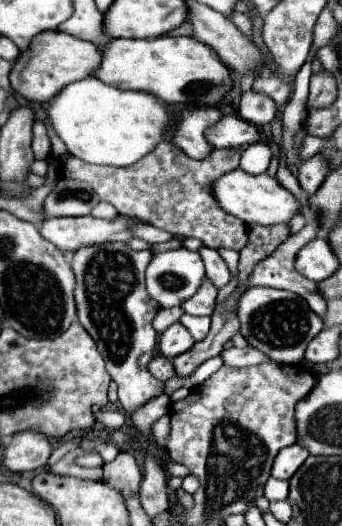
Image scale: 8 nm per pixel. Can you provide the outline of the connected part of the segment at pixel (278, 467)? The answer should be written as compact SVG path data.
M293 443L277 453L271 475L275 479L291 479L291 475L303 465L307 457L309 457L309 451L305 451L299 443Z

